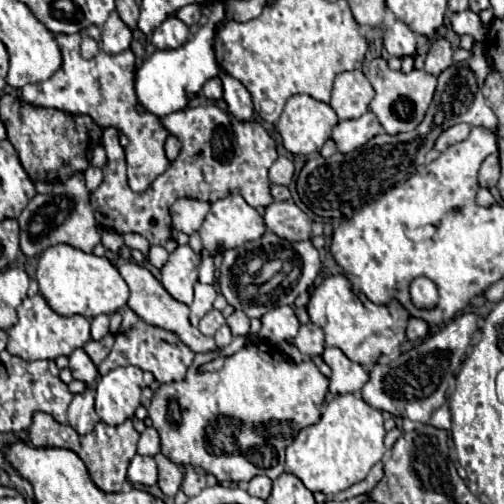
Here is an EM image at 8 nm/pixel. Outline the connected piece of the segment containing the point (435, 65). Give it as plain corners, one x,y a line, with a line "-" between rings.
436,39
428,51
424,71
430,75
440,75
452,65
452,45
446,39

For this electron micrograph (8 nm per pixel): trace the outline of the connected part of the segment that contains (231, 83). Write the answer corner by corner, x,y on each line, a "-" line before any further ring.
220,73
220,79
224,83
224,101
228,103
228,111
238,121
252,121
254,107
252,107
252,97
246,91
246,87
238,79
230,77
228,73

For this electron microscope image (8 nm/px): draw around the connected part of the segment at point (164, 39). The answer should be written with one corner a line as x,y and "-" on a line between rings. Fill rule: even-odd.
168,17
156,31
152,43
158,49
176,49
188,41
188,25
178,17

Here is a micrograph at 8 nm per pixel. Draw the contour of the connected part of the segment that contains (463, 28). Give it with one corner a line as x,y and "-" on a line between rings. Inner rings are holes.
470,9
462,13
452,13
452,27
458,35
470,35
476,41
484,41
486,37
486,27
482,25
480,17

